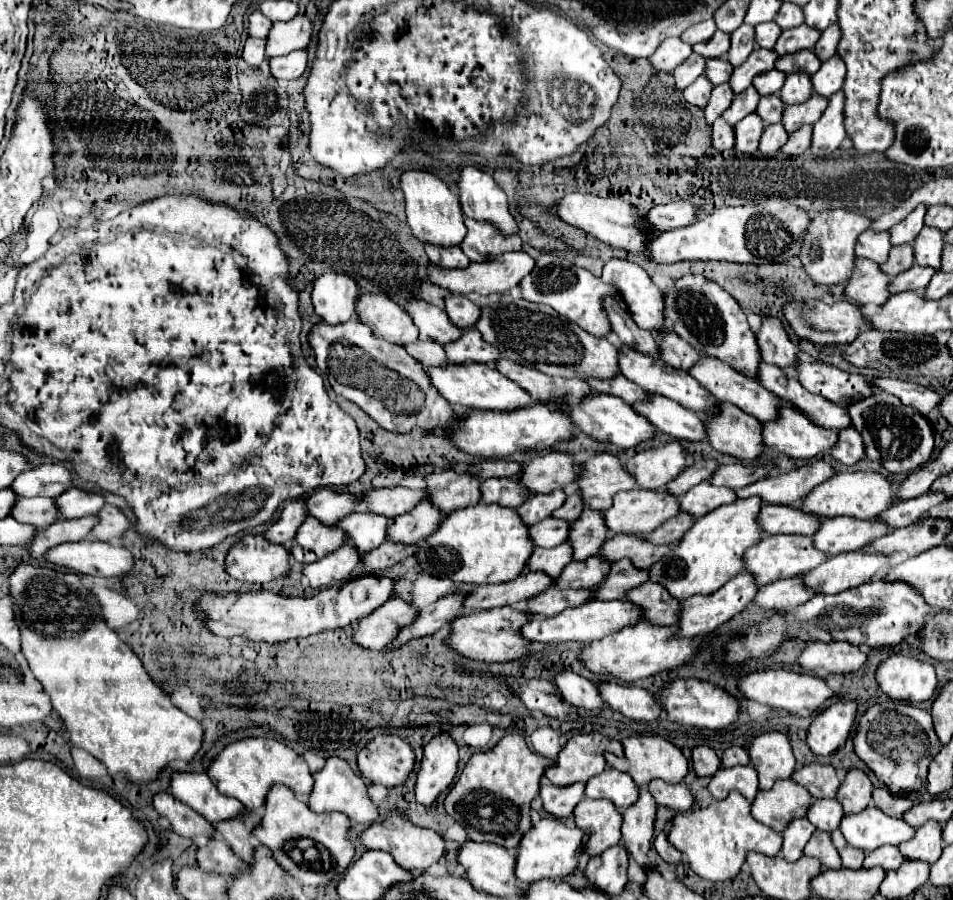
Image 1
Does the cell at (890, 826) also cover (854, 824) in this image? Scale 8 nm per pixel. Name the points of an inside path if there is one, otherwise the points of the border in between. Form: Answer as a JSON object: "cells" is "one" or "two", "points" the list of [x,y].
{"cells":"one","points":[[871,825]]}

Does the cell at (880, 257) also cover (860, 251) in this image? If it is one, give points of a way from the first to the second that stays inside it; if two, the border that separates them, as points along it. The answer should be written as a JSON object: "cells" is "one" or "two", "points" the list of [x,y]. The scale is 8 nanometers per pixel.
{"cells":"one","points":[[870,255]]}

